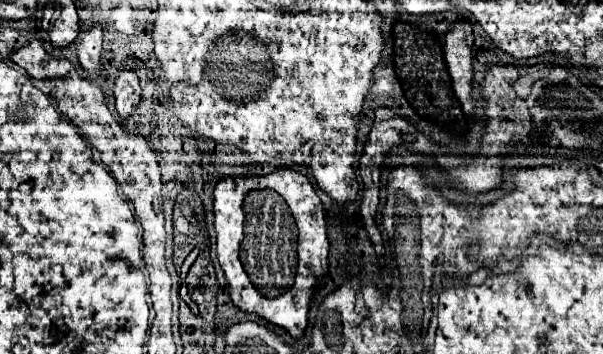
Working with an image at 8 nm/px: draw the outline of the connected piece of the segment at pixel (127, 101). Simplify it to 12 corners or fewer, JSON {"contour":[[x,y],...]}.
{"contour":[[120,68],[114,100],[120,118],[140,102],[138,76]]}

